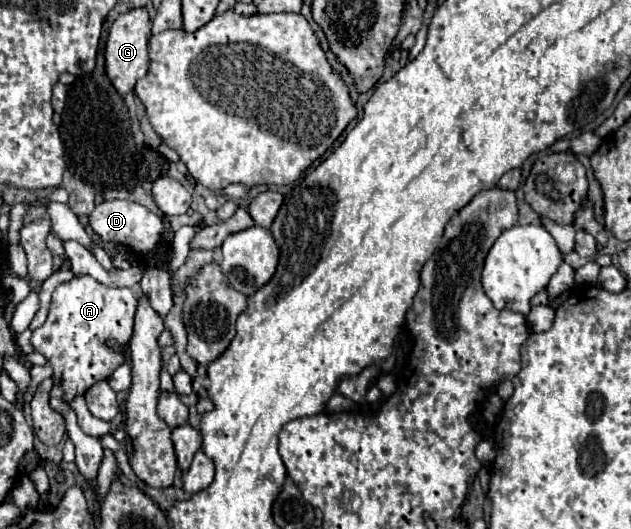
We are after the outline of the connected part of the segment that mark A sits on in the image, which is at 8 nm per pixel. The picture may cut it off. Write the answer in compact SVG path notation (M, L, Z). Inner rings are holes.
M74 276L70 282L56 286L48 318L32 332L30 344L52 366L52 382L64 390L62 398L68 404L126 362L124 350L132 336L136 304L138 292L134 288L108 288L92 276ZM108 342L116 342L118 350L110 348Z

